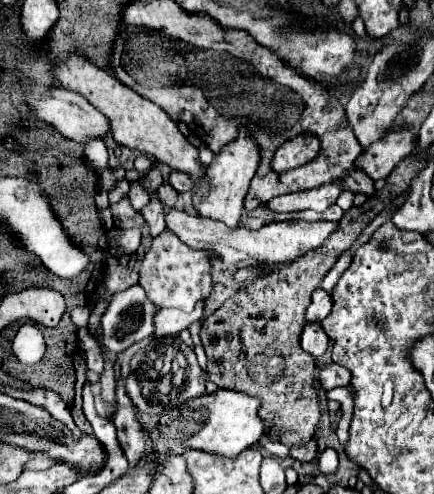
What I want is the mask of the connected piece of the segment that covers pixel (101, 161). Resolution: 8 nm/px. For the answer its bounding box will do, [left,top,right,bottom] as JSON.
[84,141,108,169]

